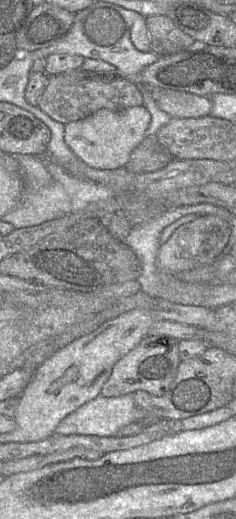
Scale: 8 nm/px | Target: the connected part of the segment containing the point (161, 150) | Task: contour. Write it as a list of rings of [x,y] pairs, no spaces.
[[[146,135],[132,151],[125,168],[132,173],[158,171],[167,166],[174,157],[155,135]]]

